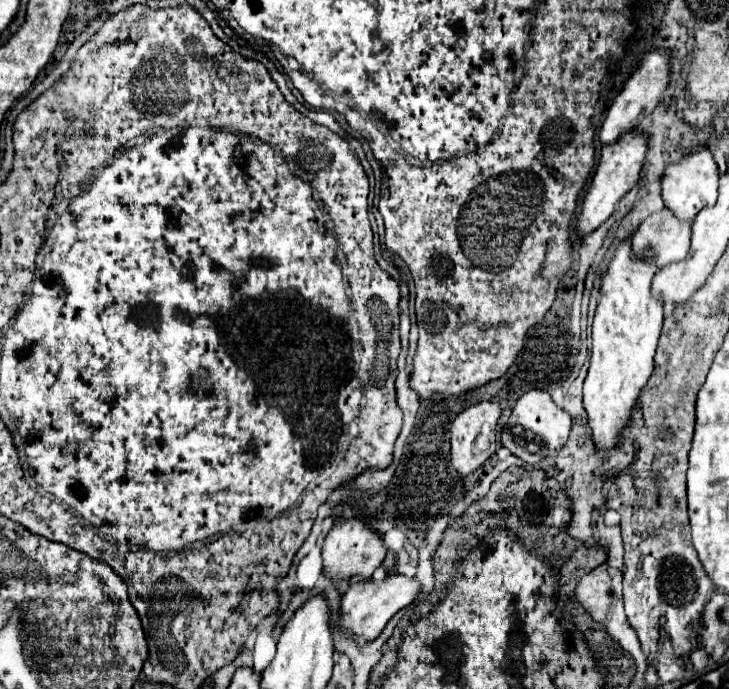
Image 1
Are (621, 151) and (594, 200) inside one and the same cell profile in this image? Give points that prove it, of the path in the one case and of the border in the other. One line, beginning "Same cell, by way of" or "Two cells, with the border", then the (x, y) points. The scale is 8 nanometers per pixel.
Same cell, by way of (622, 173)

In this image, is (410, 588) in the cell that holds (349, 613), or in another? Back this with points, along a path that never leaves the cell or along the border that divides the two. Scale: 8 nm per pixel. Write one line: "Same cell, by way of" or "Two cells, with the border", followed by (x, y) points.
Same cell, by way of (359, 611)

